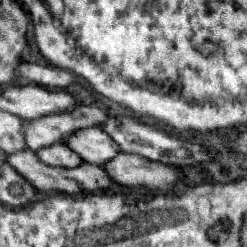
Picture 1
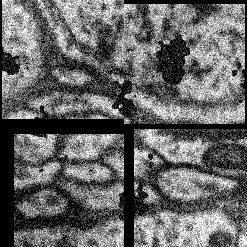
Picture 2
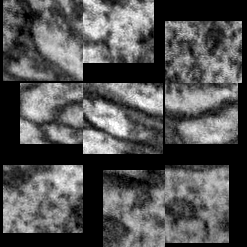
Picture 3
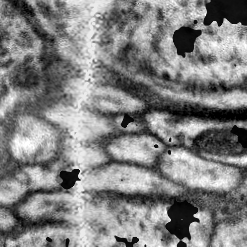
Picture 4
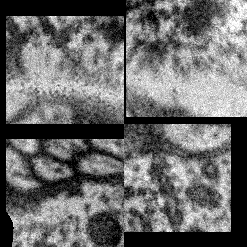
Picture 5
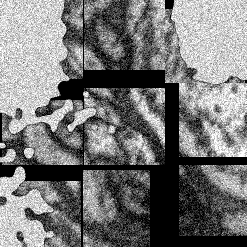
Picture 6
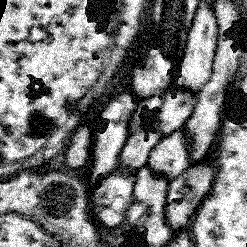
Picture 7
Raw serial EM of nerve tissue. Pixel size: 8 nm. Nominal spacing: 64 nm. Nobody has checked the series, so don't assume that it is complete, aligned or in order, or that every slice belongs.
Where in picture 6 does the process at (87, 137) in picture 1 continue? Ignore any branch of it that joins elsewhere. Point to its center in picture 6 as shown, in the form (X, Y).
(102, 139)

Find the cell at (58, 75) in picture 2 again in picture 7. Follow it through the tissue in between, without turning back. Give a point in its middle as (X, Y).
(79, 151)

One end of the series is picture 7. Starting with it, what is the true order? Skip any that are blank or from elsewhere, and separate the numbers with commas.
7, 4, 2, 6, 1, 3, 5

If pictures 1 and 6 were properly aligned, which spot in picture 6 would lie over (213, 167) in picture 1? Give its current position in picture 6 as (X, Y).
(138, 217)

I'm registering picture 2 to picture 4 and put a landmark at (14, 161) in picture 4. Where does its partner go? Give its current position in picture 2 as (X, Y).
(24, 158)

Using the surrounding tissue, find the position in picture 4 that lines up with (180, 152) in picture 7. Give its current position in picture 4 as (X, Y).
(101, 171)

